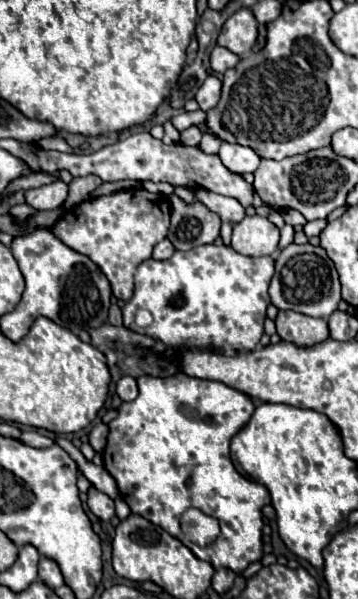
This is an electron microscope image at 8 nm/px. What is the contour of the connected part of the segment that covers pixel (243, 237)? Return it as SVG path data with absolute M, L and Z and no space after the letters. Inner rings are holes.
M254 215L244 217L240 223L234 225L232 231L232 249L248 255L248 257L262 257L272 255L278 249L280 231L274 223L270 223L266 217Z

